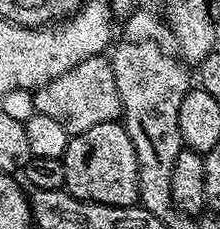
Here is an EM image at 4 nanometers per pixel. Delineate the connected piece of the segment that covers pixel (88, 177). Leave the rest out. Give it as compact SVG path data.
M122 121L97 124L68 141L62 156L65 164L65 189L86 202L110 206L134 206L139 201L137 152Z

